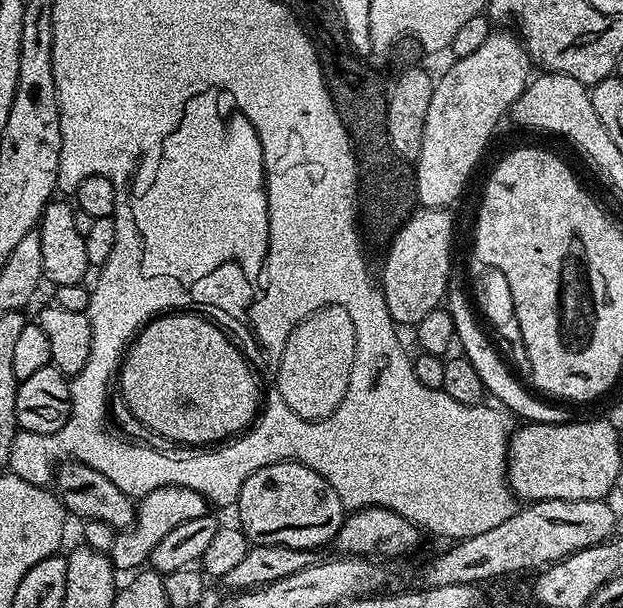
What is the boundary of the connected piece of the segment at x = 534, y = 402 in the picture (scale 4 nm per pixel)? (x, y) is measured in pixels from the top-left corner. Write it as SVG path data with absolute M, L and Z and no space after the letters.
M459 270L452 271L450 280L447 281L447 294L445 297L445 307L451 313L453 322L455 323L455 339L462 355L467 357L467 361L473 366L473 370L477 370L477 374L481 378L484 389L488 393L491 392L500 400L498 403L502 405L508 413L520 416L520 421L530 422L532 424L565 424L568 423L569 416L567 412L555 402L548 402L546 399L540 398L534 391L526 392L523 389L523 384L518 380L520 377L509 367L508 361L504 359L498 347L493 343L489 337L483 333L483 328L479 325L481 323L480 317L477 315L476 309L473 307L472 297L469 295L469 288L463 285L463 276Z

